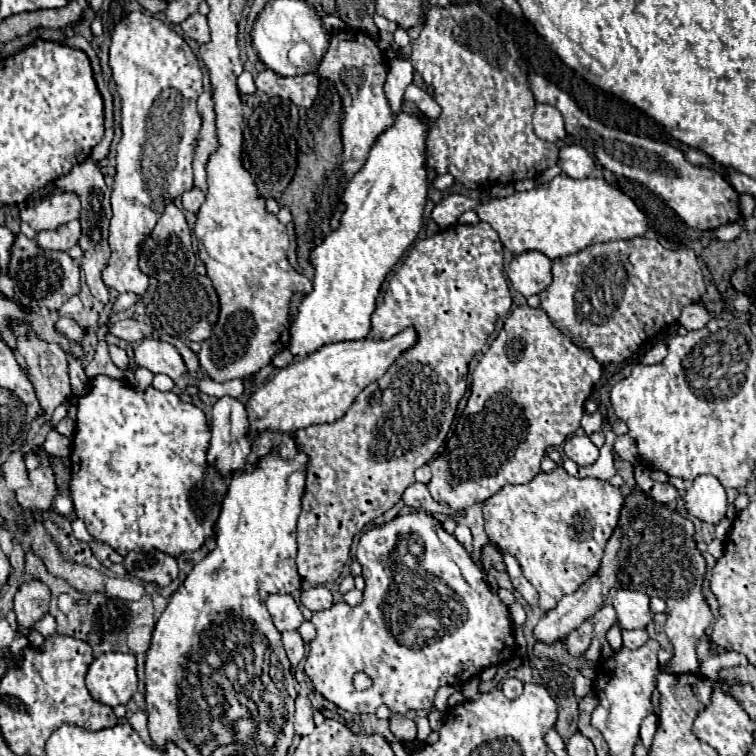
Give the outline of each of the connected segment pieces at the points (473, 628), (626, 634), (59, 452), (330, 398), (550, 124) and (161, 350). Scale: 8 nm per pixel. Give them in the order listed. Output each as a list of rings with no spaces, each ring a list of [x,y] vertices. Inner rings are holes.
[[[412,512],[398,516],[392,522],[362,534],[356,558],[362,564],[362,574],[366,578],[364,600],[358,606],[338,602],[330,610],[312,614],[316,638],[308,644],[304,666],[316,692],[338,708],[352,714],[374,714],[380,704],[386,704],[392,714],[430,710],[440,686],[460,688],[488,666],[508,662],[516,654],[518,646],[508,606],[490,590],[480,570],[460,572],[450,552],[436,536],[434,518],[430,514]],[[356,672],[364,672],[372,678],[372,686],[364,692],[352,688]]]
[[[624,630],[622,638],[624,638],[626,648],[640,648],[642,644],[648,642],[648,632],[646,630]]]
[[[52,430],[40,450],[44,454],[48,454],[48,456],[68,456],[70,454],[70,446],[72,446],[70,438],[66,438],[66,436],[58,434],[56,430]]]
[[[412,328],[396,334],[390,340],[358,340],[328,344],[304,360],[292,362],[278,370],[270,382],[260,384],[246,400],[246,412],[250,422],[250,436],[272,430],[292,434],[300,428],[316,424],[332,424],[340,420],[352,406],[354,398],[374,380],[378,380],[392,362],[416,342]]]
[[[536,104],[532,124],[534,124],[536,136],[542,140],[556,142],[556,140],[566,138],[566,130],[564,130],[564,122],[562,122],[560,112],[548,104]]]
[[[144,338],[134,348],[134,366],[148,368],[152,374],[166,374],[180,378],[186,372],[184,360],[172,344],[160,342],[158,338]]]

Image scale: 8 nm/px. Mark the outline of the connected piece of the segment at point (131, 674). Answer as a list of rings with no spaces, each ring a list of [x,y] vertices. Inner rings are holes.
[[[118,652],[94,658],[86,672],[86,688],[100,704],[126,704],[136,690],[136,658]]]

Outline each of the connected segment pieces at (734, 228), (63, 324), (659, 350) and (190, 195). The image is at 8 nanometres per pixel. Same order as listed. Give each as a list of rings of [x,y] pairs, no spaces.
[[[732,222],[732,224],[724,224],[724,226],[716,228],[714,234],[716,234],[718,240],[734,240],[734,238],[738,238],[738,234],[740,234],[742,230],[744,230],[744,228],[740,228],[736,222]]]
[[[60,318],[60,320],[56,322],[56,326],[58,326],[58,330],[60,330],[66,338],[70,338],[70,340],[82,340],[82,336],[84,336],[84,330],[82,330],[74,320],[70,320],[70,318]]]
[[[658,342],[658,344],[654,344],[654,346],[644,354],[642,364],[660,364],[660,362],[664,360],[666,352],[668,352],[666,344],[664,344],[664,342]]]
[[[192,188],[192,190],[184,192],[180,200],[182,200],[184,210],[188,210],[188,212],[198,212],[200,206],[204,204],[204,192],[202,192],[200,188]]]

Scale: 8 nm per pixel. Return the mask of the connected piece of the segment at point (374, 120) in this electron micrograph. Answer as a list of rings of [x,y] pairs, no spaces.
[[[340,30],[332,34],[330,46],[314,72],[318,80],[326,80],[336,86],[344,106],[344,116],[340,120],[340,136],[344,144],[342,170],[348,178],[362,170],[374,142],[380,138],[382,132],[386,132],[394,124],[394,114],[382,90],[386,82],[386,72],[386,60],[378,44],[358,30]]]

